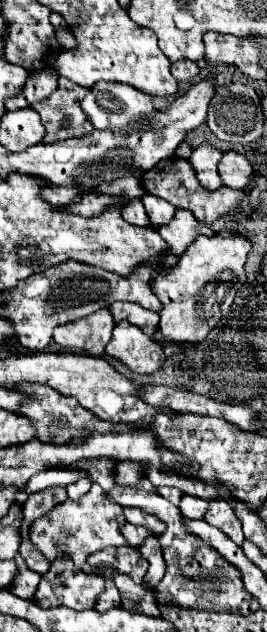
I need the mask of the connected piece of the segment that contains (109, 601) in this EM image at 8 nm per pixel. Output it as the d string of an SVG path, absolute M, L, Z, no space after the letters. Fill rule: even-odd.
M105 579L105 582L105 592L101 594L101 598L97 598L97 606L95 606L95 610L99 612L107 612L111 608L121 606L120 594L118 590L115 590L113 580Z

